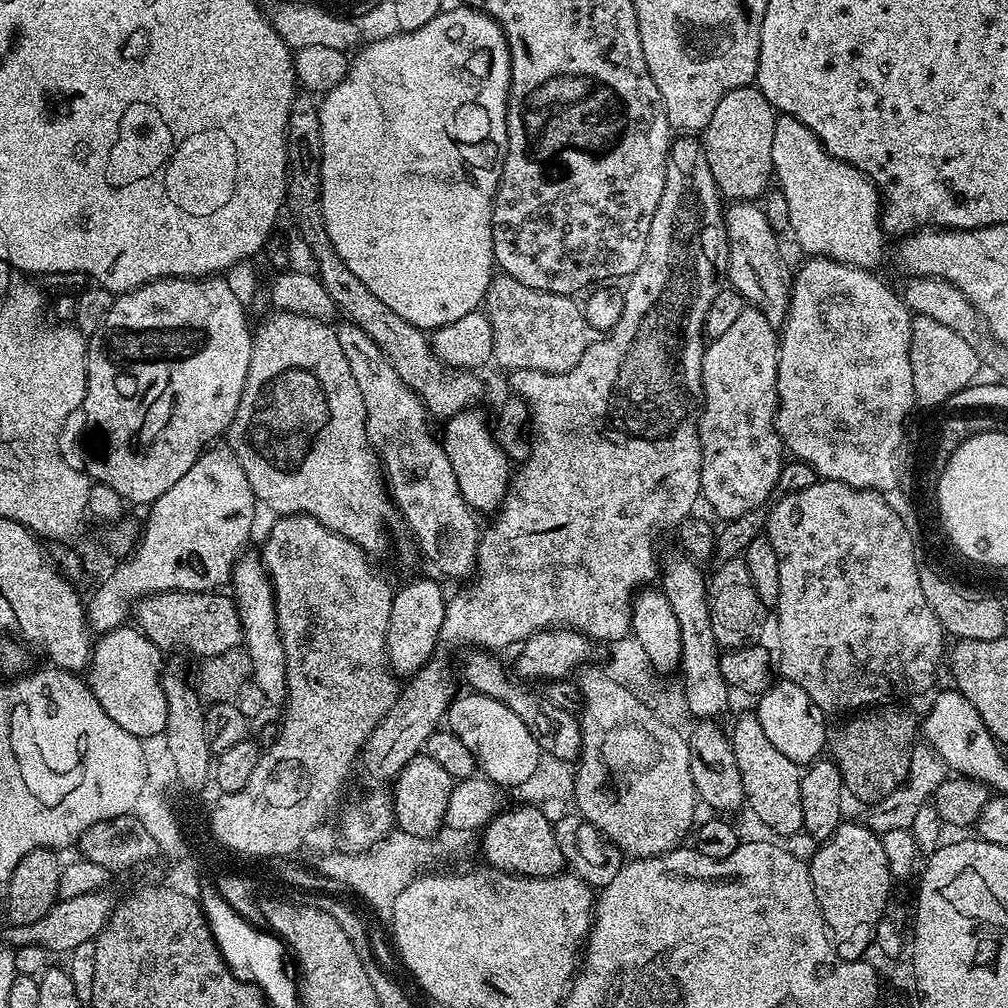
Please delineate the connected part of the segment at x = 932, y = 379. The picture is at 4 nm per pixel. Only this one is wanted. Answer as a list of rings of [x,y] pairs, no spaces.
[[[917,315],[912,317],[910,330],[910,368],[915,372],[916,391],[926,410],[932,410],[939,404],[947,405],[954,394],[970,387],[979,377],[976,375],[982,372],[978,354],[966,338],[954,334],[954,330],[942,326],[942,322],[934,322],[934,318]]]

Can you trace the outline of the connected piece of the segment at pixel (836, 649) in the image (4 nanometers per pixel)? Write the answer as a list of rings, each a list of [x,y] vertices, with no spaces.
[[[825,480],[823,482],[817,482],[814,486],[810,486],[806,490],[798,490],[797,492],[789,492],[779,497],[780,501],[776,504],[776,509],[772,512],[772,520],[776,523],[776,528],[770,530],[767,529],[766,535],[769,540],[772,541],[774,546],[774,554],[778,554],[778,578],[780,579],[780,593],[778,594],[778,602],[774,609],[774,615],[776,615],[776,632],[780,635],[780,660],[778,656],[778,668],[782,673],[783,679],[794,682],[798,686],[802,686],[802,690],[806,690],[806,694],[810,694],[810,698],[813,700],[819,708],[824,711],[825,714],[832,714],[832,712],[848,712],[853,710],[864,710],[869,706],[880,706],[885,702],[895,701],[895,696],[920,696],[932,683],[936,680],[936,671],[940,668],[940,655],[945,655],[946,644],[944,648],[944,640],[946,641],[946,633],[944,628],[938,622],[938,618],[934,614],[934,610],[930,610],[930,602],[926,602],[926,594],[922,594],[920,585],[916,580],[916,569],[912,558],[912,545],[908,541],[908,536],[904,533],[904,528],[901,527],[900,521],[896,516],[893,516],[892,512],[885,508],[880,499],[876,499],[876,496],[865,495],[860,493],[856,496],[855,492],[848,491],[848,487],[842,482],[834,482],[833,480]]]

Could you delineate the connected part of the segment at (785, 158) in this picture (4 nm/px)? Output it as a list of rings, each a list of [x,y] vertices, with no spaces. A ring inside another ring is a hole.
[[[783,114],[777,115],[774,126],[772,171],[790,208],[791,235],[796,235],[809,257],[824,256],[855,268],[879,269],[886,233],[880,227],[880,189],[869,176],[834,158],[802,122]]]

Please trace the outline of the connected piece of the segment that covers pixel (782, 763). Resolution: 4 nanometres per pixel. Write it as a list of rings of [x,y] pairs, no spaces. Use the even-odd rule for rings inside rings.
[[[748,714],[730,728],[730,739],[734,746],[734,758],[738,758],[738,770],[742,774],[744,799],[747,807],[772,832],[780,836],[792,836],[803,829],[802,822],[802,775],[801,765],[790,762],[766,738],[762,722],[754,714]]]

